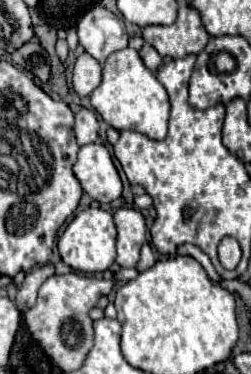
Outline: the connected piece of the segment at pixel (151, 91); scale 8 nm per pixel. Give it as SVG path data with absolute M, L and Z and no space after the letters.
M120 49L114 51L104 67L102 67L102 83L100 87L90 95L94 111L116 131L134 129L150 139L164 139L168 131L168 93L164 85L156 79L156 75L142 63L136 49Z

